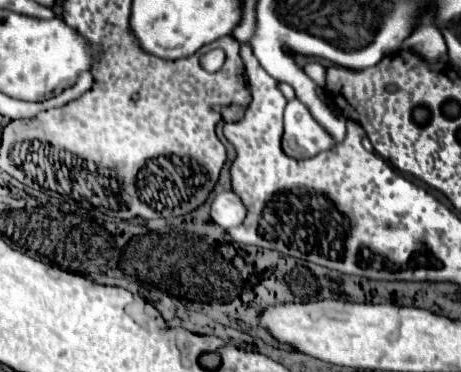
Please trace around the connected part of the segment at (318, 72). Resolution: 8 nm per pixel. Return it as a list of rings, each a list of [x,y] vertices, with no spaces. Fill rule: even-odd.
[[[313,62],[313,64],[307,64],[303,70],[305,70],[305,74],[307,74],[317,86],[323,88],[323,84],[325,84],[325,74],[327,74],[327,68],[325,68],[323,64]]]

